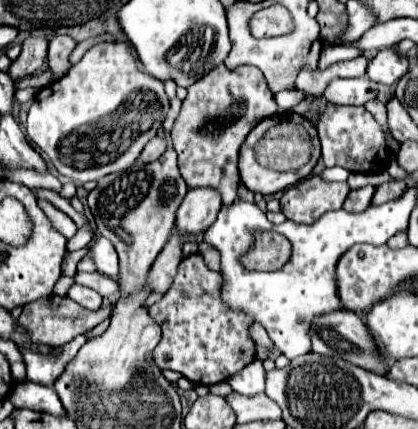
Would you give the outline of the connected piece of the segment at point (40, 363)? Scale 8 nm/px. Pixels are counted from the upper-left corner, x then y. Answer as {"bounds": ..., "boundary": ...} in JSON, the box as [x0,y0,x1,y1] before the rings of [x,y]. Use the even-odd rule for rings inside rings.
{"bounds":[19,334,89,384],"boundary":[[[81,334],[79,338],[71,340],[67,346],[55,348],[53,352],[47,352],[47,354],[39,354],[35,350],[21,346],[19,352],[21,352],[23,362],[27,366],[27,378],[37,384],[53,384],[55,378],[63,372],[65,364],[79,352],[79,348],[87,340],[89,340],[87,334]]]}

